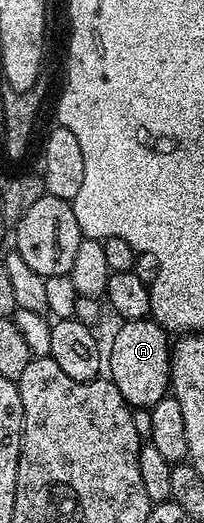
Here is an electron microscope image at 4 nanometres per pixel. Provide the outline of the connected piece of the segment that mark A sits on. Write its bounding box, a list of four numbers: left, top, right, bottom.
[108,318,171,410]

